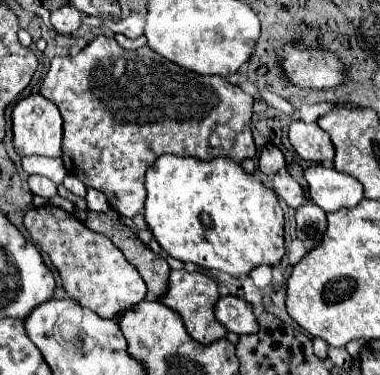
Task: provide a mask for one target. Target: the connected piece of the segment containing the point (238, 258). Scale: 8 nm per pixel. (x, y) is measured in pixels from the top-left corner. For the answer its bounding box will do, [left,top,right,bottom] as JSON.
[145,156,285,278]

